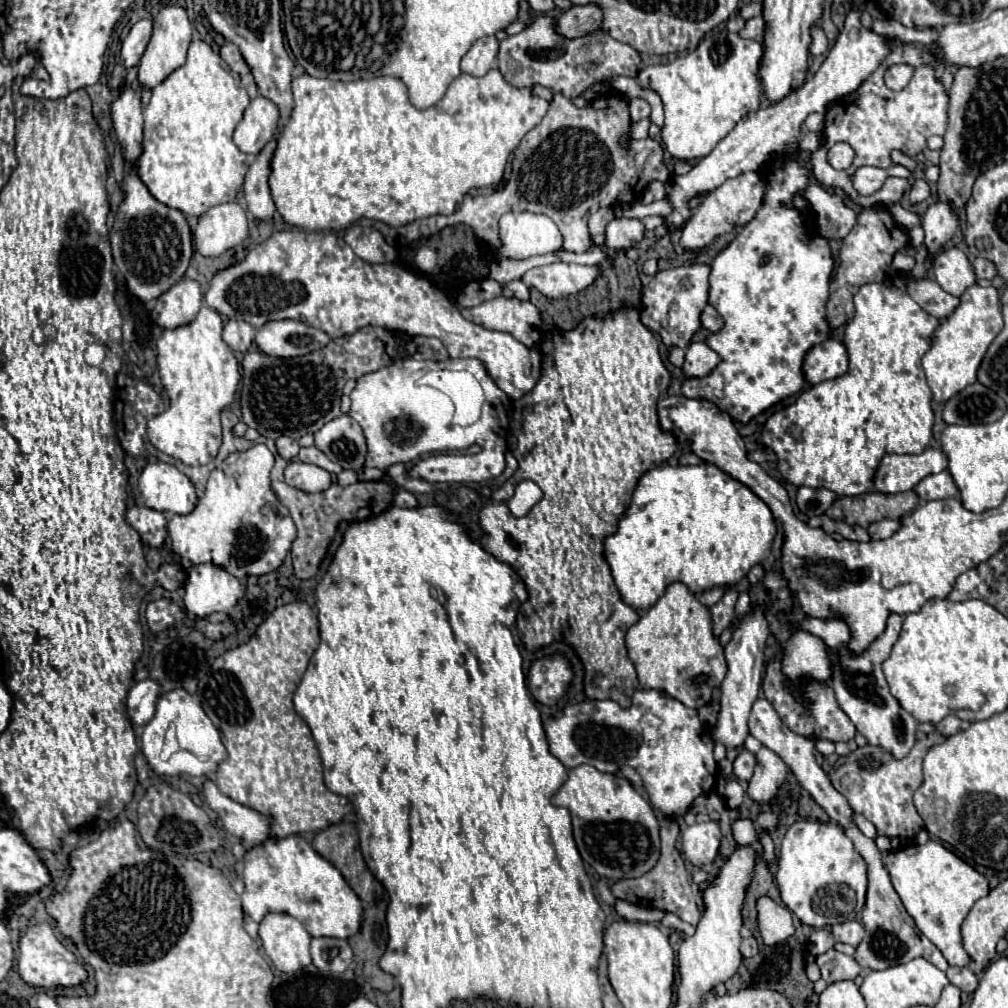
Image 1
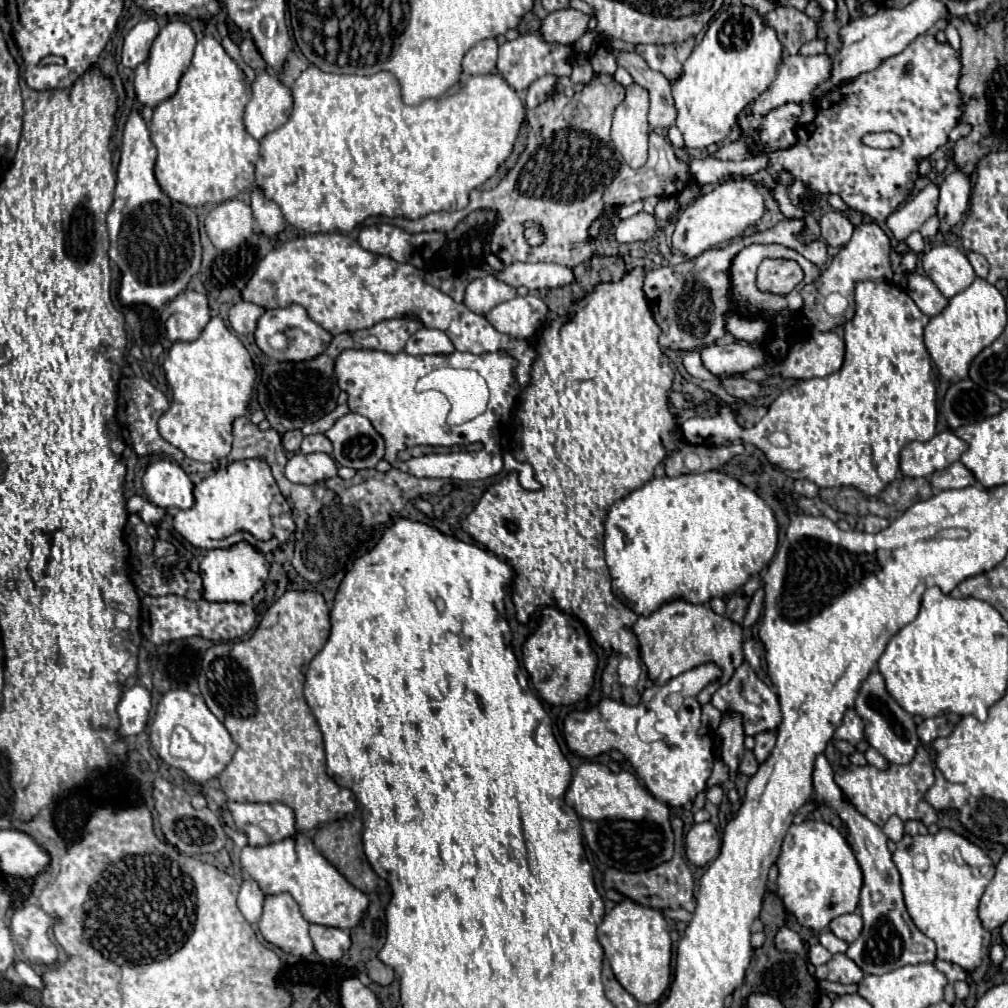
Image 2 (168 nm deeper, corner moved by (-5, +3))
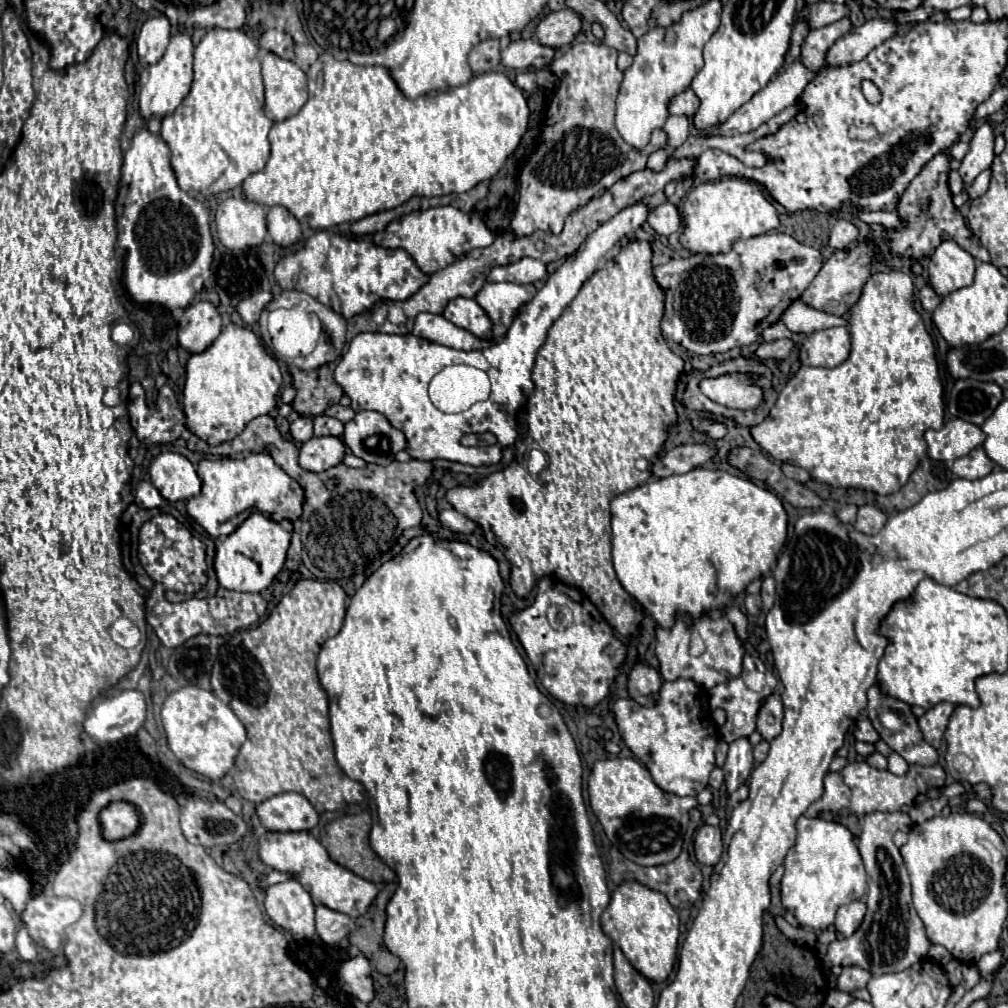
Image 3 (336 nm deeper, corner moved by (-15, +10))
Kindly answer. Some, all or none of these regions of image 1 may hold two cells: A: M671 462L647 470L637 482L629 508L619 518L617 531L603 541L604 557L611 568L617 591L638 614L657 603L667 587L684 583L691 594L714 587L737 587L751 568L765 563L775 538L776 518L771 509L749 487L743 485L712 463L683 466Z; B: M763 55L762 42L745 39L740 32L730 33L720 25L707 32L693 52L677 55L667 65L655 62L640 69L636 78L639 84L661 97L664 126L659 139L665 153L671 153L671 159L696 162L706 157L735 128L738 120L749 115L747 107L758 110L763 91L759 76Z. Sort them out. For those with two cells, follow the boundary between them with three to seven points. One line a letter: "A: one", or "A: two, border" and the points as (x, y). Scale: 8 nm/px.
A: one
B: one

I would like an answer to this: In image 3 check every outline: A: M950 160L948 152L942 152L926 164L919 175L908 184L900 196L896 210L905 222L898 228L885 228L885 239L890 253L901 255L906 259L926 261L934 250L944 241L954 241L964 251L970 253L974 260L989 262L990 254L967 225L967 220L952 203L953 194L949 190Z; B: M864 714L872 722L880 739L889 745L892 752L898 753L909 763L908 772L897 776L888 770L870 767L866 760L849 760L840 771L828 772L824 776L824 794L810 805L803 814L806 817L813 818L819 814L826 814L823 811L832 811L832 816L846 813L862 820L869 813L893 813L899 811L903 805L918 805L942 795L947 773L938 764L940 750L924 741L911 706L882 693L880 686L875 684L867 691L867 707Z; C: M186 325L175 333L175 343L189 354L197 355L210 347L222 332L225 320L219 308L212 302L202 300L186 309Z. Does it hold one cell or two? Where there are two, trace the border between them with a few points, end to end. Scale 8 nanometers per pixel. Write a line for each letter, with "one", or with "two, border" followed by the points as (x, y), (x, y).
A: one
B: two, border (937, 764), (923, 766), (914, 763), (909, 765)
C: one

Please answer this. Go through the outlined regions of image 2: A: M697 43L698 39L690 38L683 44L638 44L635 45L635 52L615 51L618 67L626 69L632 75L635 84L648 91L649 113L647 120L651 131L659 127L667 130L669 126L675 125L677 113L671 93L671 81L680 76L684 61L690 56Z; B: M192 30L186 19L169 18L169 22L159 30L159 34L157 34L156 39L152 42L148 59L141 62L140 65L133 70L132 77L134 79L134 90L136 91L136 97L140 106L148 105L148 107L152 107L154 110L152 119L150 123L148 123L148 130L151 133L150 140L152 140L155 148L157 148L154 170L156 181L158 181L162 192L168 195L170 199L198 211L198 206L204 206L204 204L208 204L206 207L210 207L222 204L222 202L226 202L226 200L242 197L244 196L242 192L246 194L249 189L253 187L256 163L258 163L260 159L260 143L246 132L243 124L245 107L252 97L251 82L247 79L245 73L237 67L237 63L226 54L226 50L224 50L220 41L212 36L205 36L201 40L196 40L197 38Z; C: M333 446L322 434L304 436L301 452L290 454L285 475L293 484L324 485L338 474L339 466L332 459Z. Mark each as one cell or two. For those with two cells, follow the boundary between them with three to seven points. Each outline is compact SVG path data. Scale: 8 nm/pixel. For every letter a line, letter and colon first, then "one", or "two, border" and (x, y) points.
A: two, border (635, 52), (653, 69), (660, 71), (670, 81)
B: two, border (197, 40), (190, 63), (177, 81), (174, 93), (163, 99), (153, 109)
C: two, border (301, 453), (322, 451), (330, 455)

